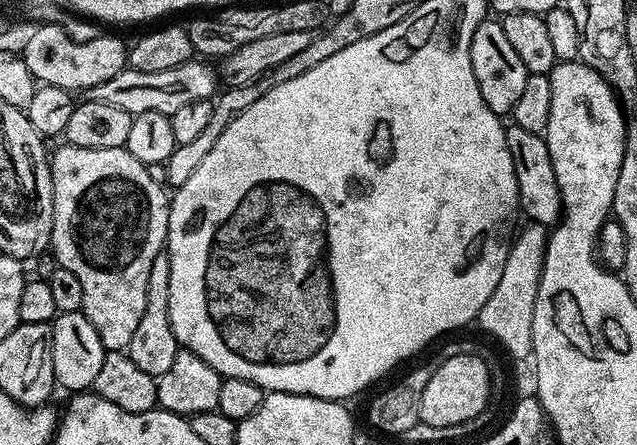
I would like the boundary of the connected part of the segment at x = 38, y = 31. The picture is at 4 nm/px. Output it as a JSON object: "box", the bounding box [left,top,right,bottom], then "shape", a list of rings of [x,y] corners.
{"box":[21,24,129,91],"shape":[[[40,24],[31,30],[33,31],[23,45],[21,56],[36,82],[43,85],[72,91],[78,91],[78,89],[89,91],[105,83],[105,79],[113,79],[113,75],[128,68],[129,45],[126,40],[123,42],[119,37],[102,35],[99,38],[90,39],[89,42],[75,42],[71,41],[61,26]]]}

